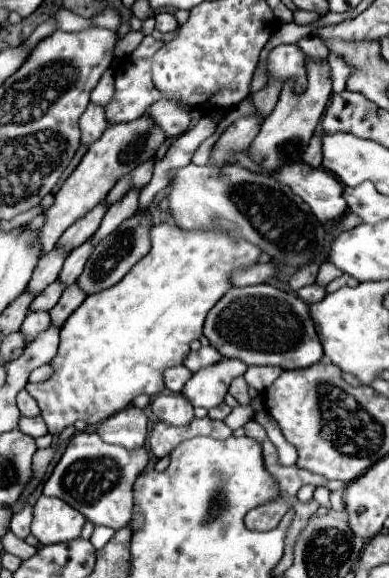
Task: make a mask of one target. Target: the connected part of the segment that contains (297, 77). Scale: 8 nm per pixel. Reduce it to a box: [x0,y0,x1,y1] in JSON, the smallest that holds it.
[267,44,305,92]

